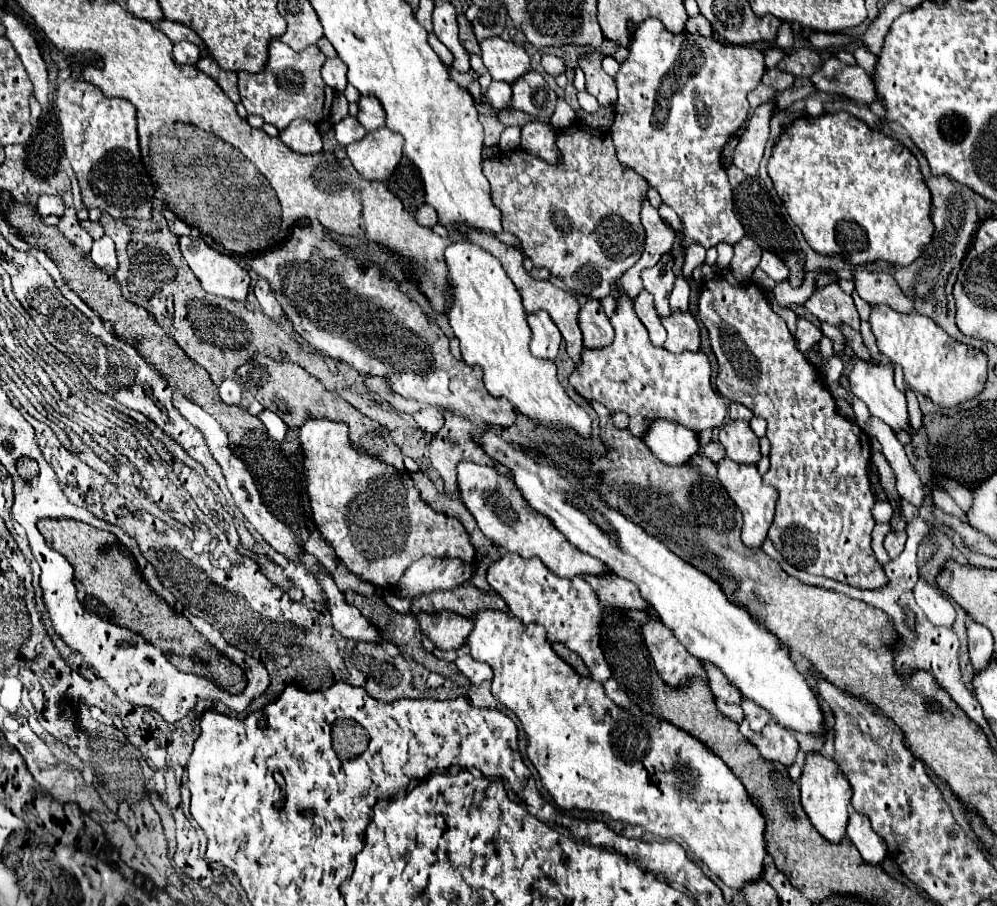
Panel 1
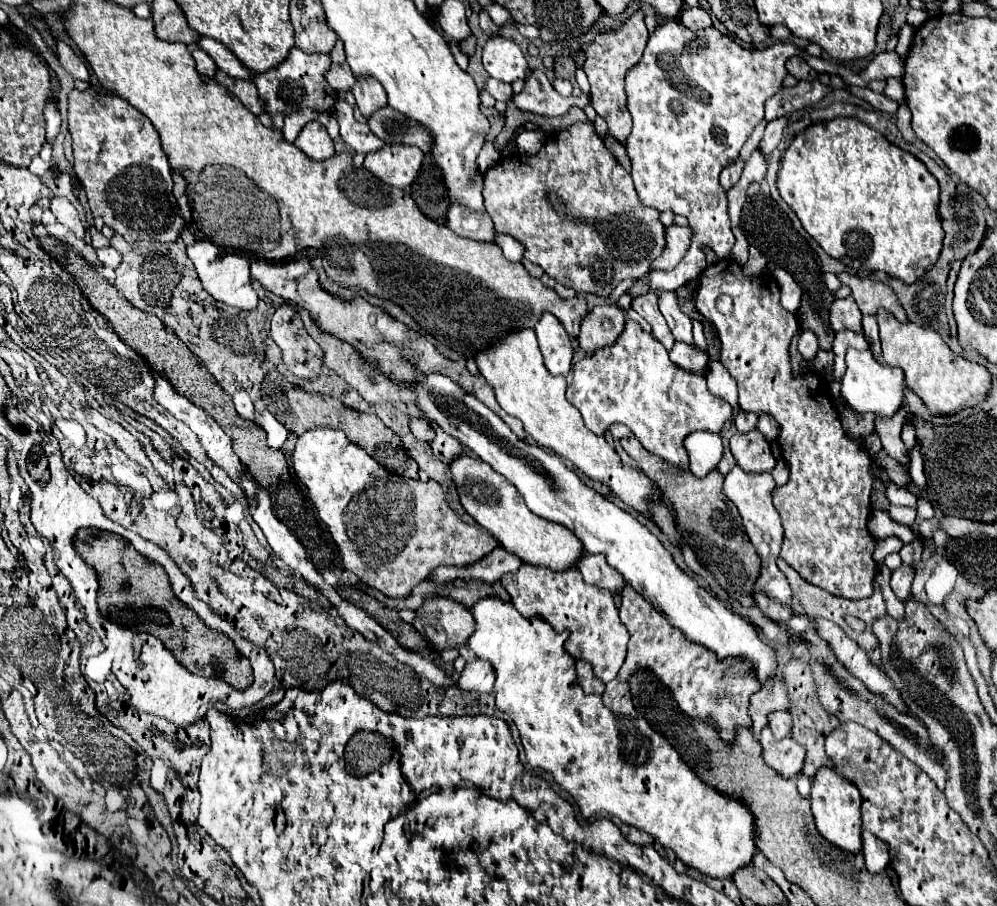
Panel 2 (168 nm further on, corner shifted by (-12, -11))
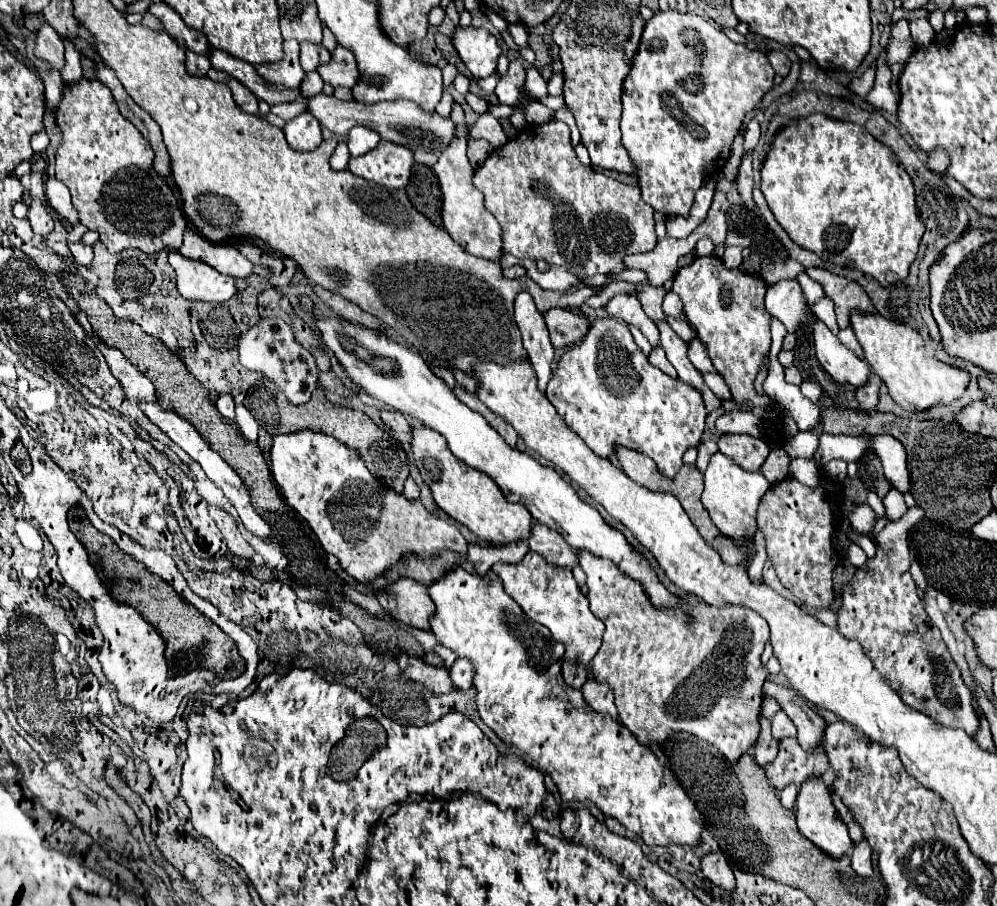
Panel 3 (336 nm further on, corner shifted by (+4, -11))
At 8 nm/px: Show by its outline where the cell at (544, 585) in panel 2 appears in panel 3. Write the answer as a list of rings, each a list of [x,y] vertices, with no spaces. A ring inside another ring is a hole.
[[[530,550],[516,564],[494,564],[492,572],[498,574],[506,592],[518,602],[524,614],[530,616],[534,622],[540,622],[542,626],[546,626],[552,638],[566,646],[566,652],[564,652],[566,660],[572,660],[578,664],[590,664],[590,660],[594,658],[594,654],[602,644],[604,624],[590,612],[588,598],[580,592],[568,568],[548,564],[540,554]]]

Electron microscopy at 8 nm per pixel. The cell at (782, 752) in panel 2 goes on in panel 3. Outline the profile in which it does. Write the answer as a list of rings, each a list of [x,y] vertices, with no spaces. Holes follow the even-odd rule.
[[[762,718],[760,726],[762,726],[762,732],[760,732],[760,738],[754,746],[754,758],[760,766],[766,766],[768,762],[772,762],[772,758],[776,758],[778,740],[774,740],[774,736],[770,732],[770,720],[768,718]]]

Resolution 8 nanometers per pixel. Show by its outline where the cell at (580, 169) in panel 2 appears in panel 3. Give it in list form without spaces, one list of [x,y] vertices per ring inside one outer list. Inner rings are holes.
[[[558,120],[544,124],[528,124],[518,138],[496,148],[488,160],[474,172],[474,188],[482,192],[484,206],[500,222],[504,230],[504,250],[518,258],[546,260],[554,266],[566,266],[572,274],[620,274],[624,272],[622,258],[628,254],[648,252],[656,246],[654,208],[644,204],[640,188],[622,184],[610,176],[584,166],[572,144],[570,130]]]

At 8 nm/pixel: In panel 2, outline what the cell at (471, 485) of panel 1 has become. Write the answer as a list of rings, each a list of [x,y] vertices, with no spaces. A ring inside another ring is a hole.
[[[460,454],[452,462],[450,472],[454,482],[458,482],[458,494],[464,510],[508,552],[516,554],[526,564],[552,568],[554,572],[566,572],[568,568],[576,566],[576,560],[580,560],[580,556],[584,554],[580,540],[576,540],[576,536],[572,536],[568,528],[534,516],[526,508],[524,498],[516,492],[516,488],[512,488],[512,484],[504,480],[504,476],[494,472],[490,464],[484,464],[484,460],[476,460],[468,454]]]

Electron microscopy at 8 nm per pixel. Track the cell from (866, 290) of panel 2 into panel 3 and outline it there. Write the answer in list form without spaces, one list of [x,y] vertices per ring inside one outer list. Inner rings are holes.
[[[806,268],[806,274],[812,280],[816,280],[818,284],[822,284],[824,294],[828,298],[832,298],[832,302],[836,306],[836,318],[838,318],[840,328],[848,328],[852,310],[862,310],[862,312],[870,312],[870,314],[876,312],[868,294],[864,292],[864,288],[860,284],[856,284],[844,276],[836,276],[824,268]]]

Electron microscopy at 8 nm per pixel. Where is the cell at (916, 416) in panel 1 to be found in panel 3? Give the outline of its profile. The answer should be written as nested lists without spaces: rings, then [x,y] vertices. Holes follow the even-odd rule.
[[[890,490],[884,498],[882,498],[882,504],[886,508],[886,518],[892,522],[892,520],[900,520],[908,508],[906,508],[906,502],[904,502],[904,496],[898,492],[898,490]]]

